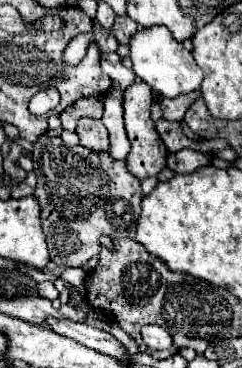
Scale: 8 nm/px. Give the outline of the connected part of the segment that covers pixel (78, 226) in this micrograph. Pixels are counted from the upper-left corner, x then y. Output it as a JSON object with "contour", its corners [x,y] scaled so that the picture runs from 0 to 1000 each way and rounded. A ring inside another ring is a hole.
{"contour":[[[165,370],[140,386],[132,440],[140,440],[140,467],[157,478],[140,538],[165,549],[174,565],[174,620],[207,679],[207,707],[231,723],[339,728],[372,701],[413,690],[405,647],[421,636],[479,647],[554,647],[579,587],[579,549],[595,527],[579,511],[579,489],[529,467],[512,435],[471,435],[446,413],[380,413],[339,397],[273,397],[248,375]]]}

